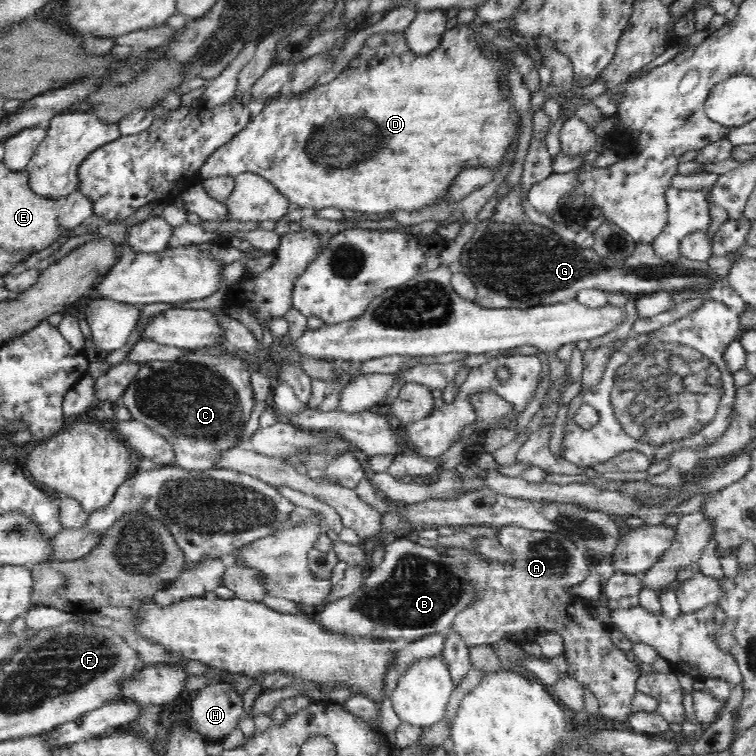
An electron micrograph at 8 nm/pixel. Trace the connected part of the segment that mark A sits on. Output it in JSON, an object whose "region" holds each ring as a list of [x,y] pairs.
{"region":[[[504,526],[498,532],[498,540],[516,555],[514,566],[510,566],[488,557],[482,558],[477,552],[442,546],[436,540],[420,538],[415,532],[408,536],[418,545],[444,548],[442,555],[468,563],[472,582],[478,587],[477,602],[462,610],[451,625],[451,630],[468,646],[492,644],[504,637],[535,649],[538,637],[554,631],[564,641],[562,654],[568,663],[567,672],[594,694],[599,702],[601,721],[628,723],[642,672],[637,663],[627,659],[626,653],[612,643],[610,632],[613,626],[594,620],[585,608],[584,599],[570,592],[586,579],[592,568],[584,549],[555,532]]]}

